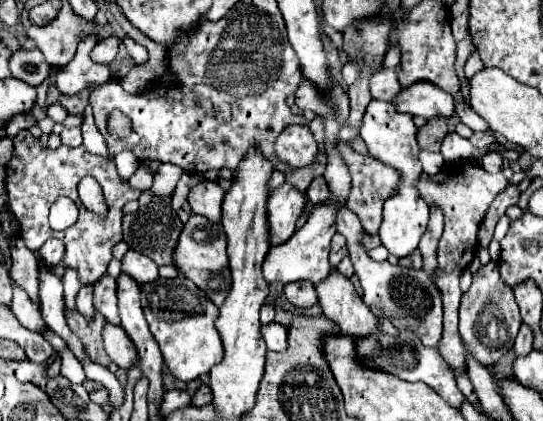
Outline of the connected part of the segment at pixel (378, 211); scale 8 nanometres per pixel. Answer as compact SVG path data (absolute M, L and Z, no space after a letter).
M346 141L338 143L338 151L342 153L342 159L346 161L346 167L352 177L352 187L350 187L350 197L346 201L346 207L360 217L360 223L368 235L378 235L376 227L382 225L382 205L390 197L390 193L396 189L398 173L394 169L382 165L380 161L374 161L374 157L370 157L370 155L352 151Z

